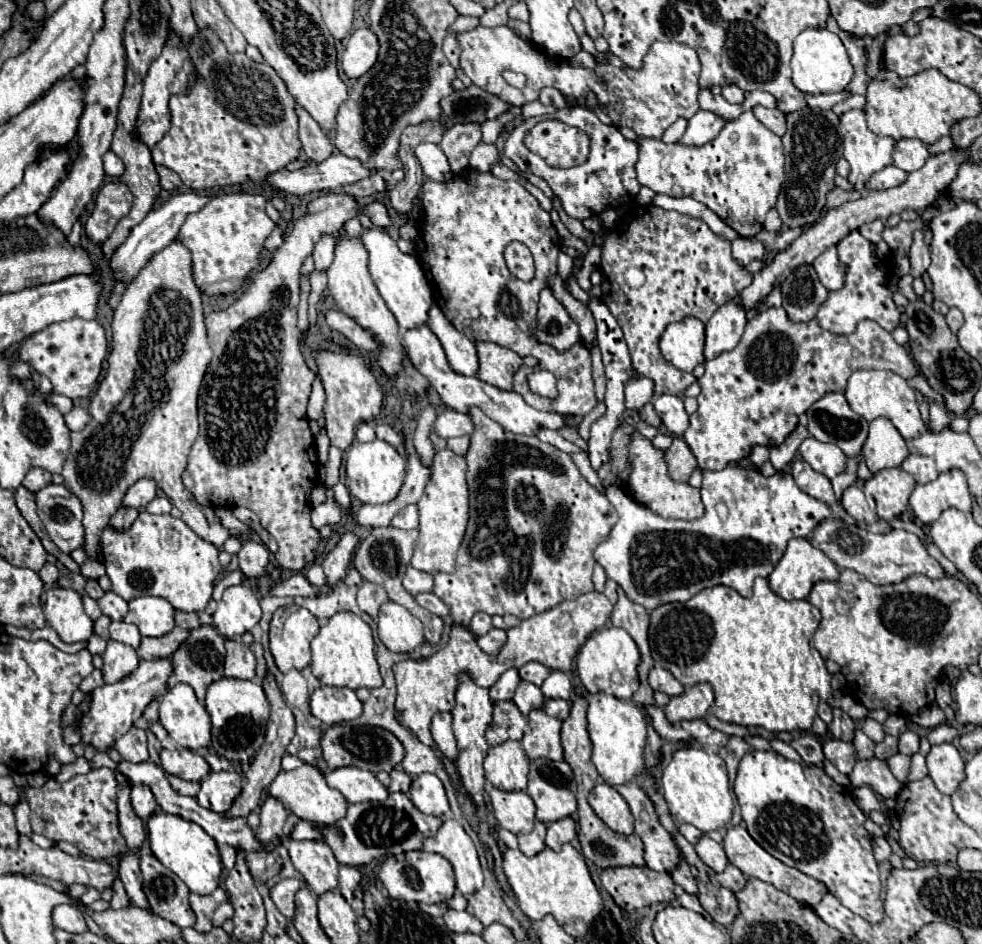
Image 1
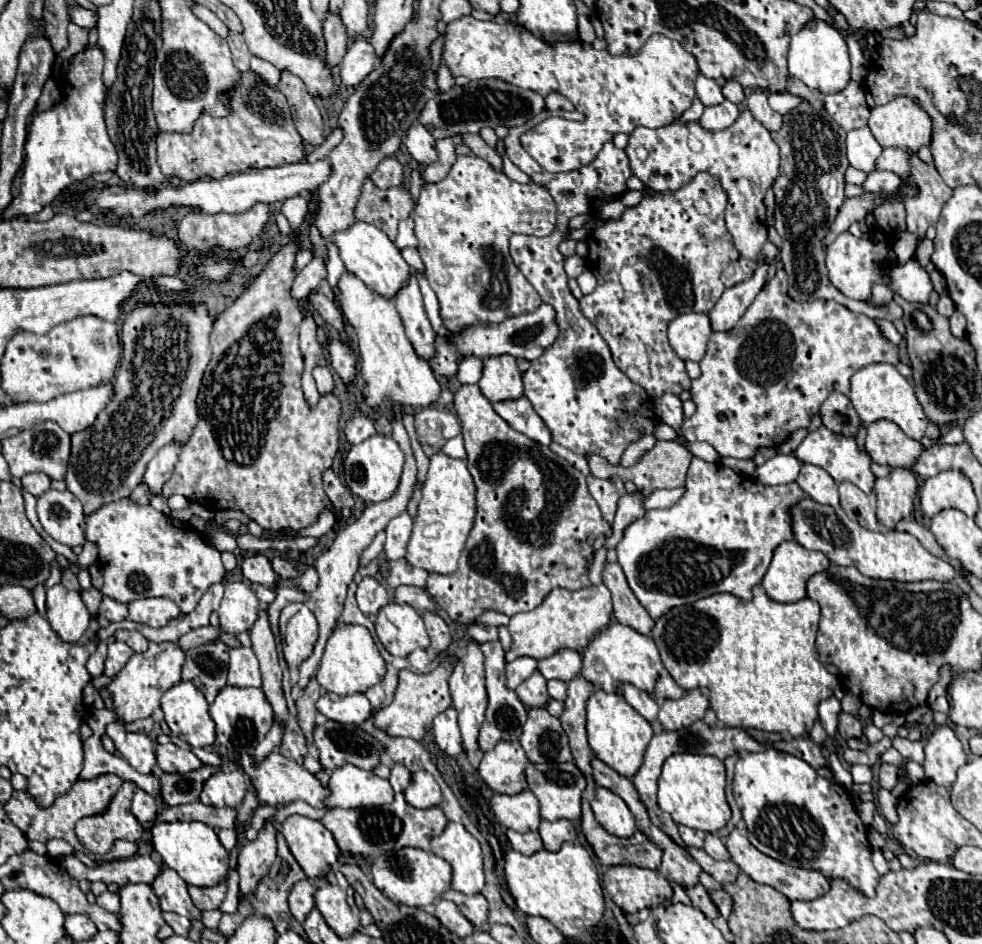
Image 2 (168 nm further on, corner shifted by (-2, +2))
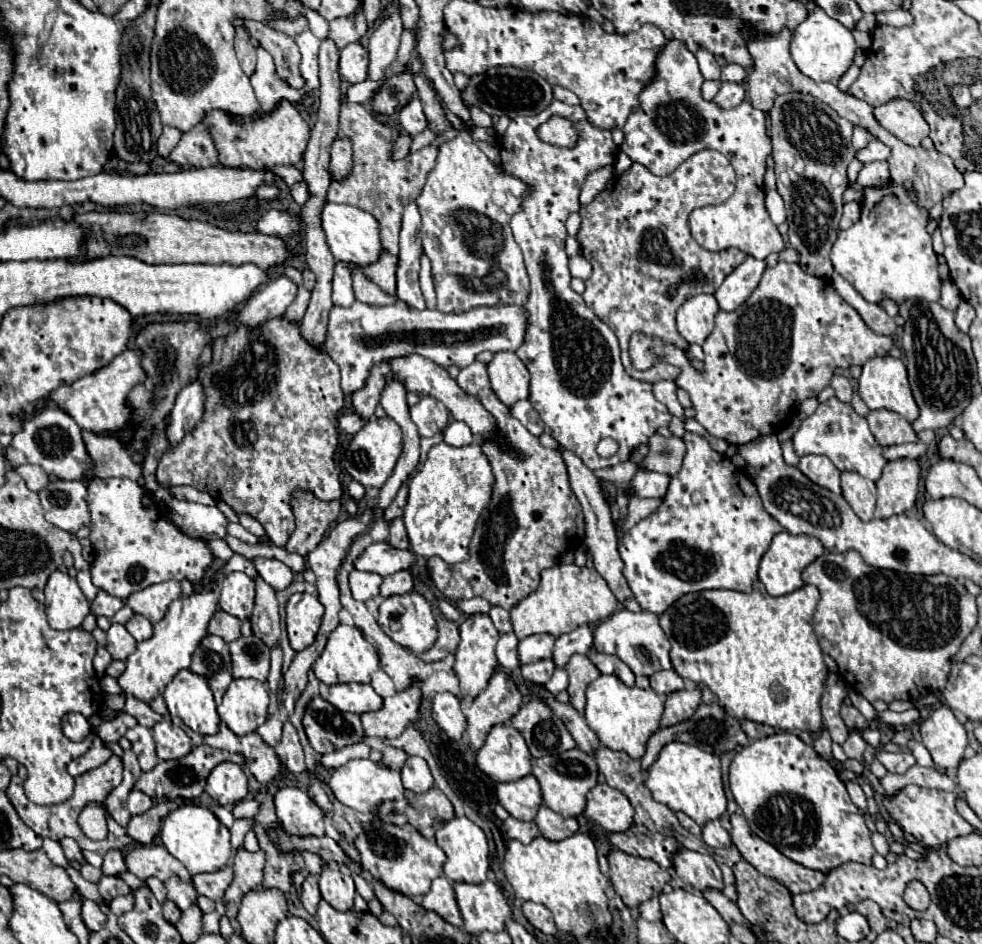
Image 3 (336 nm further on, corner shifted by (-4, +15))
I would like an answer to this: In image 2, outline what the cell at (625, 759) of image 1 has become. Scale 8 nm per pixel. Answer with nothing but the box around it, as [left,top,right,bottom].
[587,690,653,778]

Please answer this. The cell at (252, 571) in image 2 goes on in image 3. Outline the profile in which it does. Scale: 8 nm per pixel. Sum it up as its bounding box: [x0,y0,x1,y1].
[253,557,293,591]

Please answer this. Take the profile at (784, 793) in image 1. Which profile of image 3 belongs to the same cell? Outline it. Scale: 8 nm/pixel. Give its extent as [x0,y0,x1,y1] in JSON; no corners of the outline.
[729,733,875,873]

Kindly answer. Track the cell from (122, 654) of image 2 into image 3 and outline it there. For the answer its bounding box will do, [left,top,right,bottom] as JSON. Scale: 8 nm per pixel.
[107,623,137,661]

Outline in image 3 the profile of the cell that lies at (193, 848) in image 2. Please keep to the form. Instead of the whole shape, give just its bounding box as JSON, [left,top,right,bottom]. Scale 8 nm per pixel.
[161,803,233,875]

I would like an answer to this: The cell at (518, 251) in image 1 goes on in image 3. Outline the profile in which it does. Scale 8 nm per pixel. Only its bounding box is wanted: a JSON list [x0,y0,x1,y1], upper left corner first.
[499,101,673,471]

